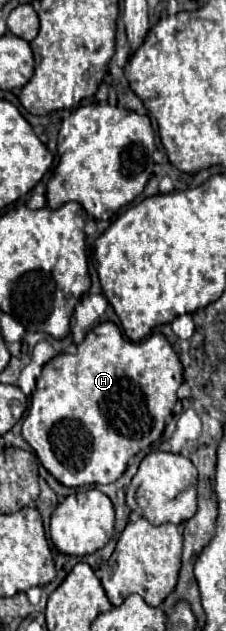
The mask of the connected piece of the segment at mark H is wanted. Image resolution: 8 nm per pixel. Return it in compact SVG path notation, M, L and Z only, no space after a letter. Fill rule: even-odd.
M111 321L95 325L77 353L61 353L53 357L37 377L37 387L31 395L29 413L23 421L21 435L31 445L41 465L65 487L107 485L117 481L127 469L127 461L137 451L155 443L165 429L175 403L177 389L183 383L183 367L177 353L163 333L131 343Z

